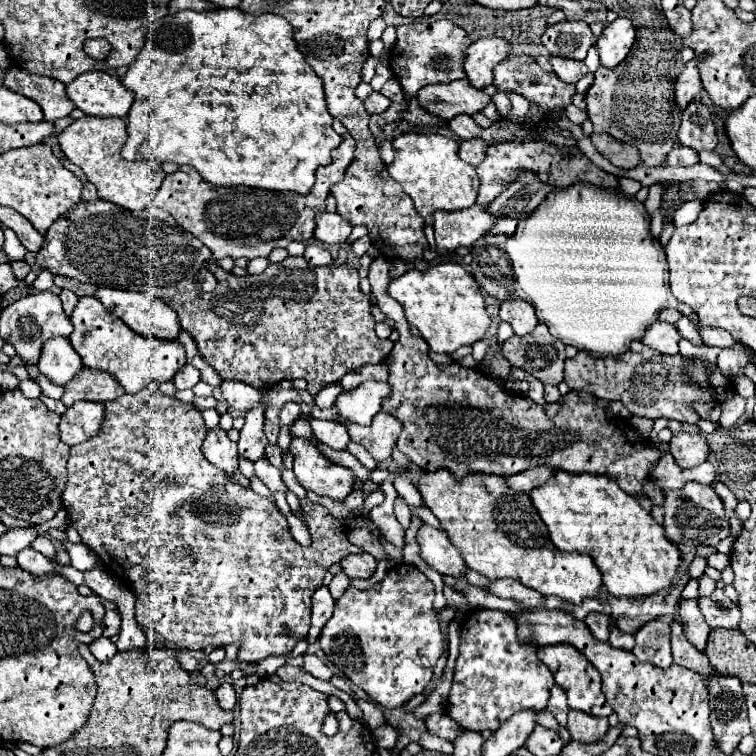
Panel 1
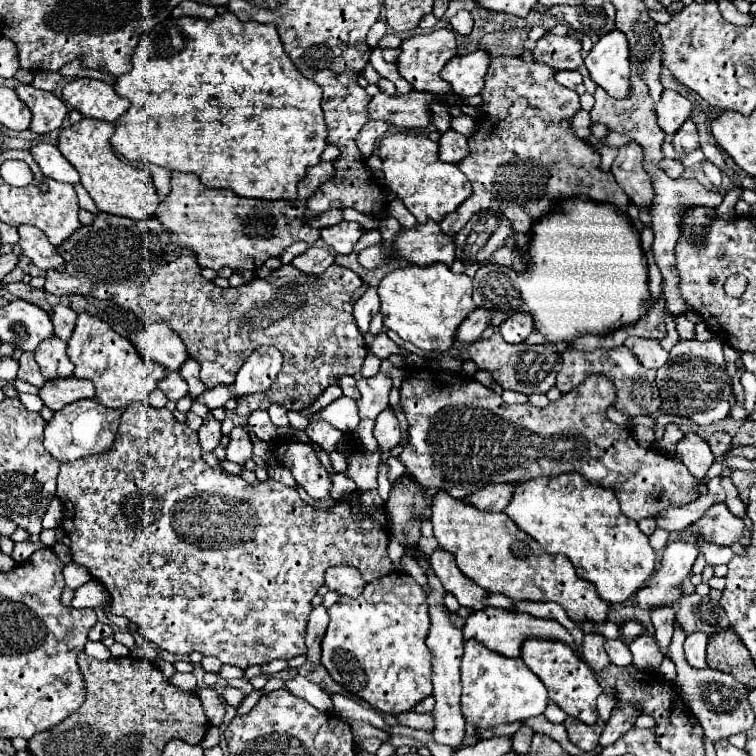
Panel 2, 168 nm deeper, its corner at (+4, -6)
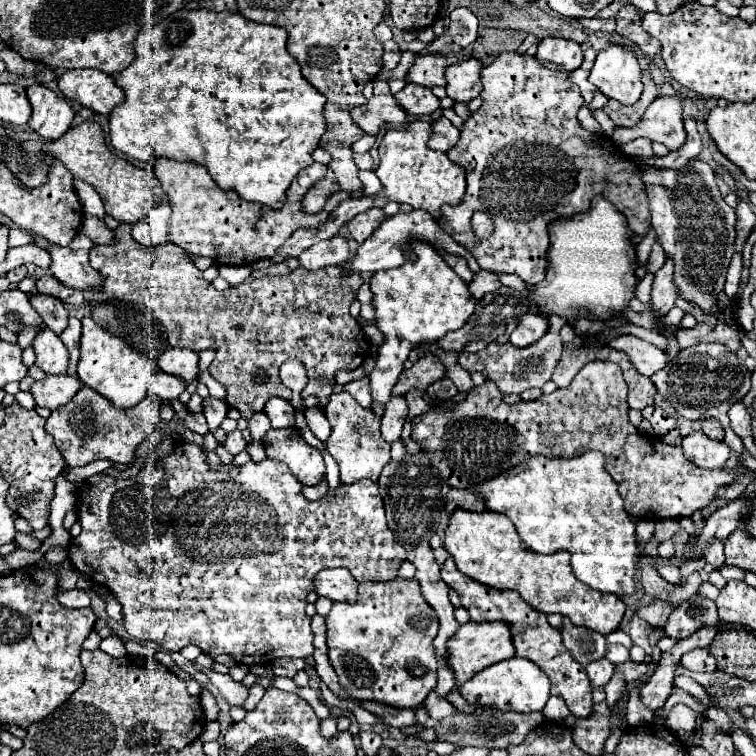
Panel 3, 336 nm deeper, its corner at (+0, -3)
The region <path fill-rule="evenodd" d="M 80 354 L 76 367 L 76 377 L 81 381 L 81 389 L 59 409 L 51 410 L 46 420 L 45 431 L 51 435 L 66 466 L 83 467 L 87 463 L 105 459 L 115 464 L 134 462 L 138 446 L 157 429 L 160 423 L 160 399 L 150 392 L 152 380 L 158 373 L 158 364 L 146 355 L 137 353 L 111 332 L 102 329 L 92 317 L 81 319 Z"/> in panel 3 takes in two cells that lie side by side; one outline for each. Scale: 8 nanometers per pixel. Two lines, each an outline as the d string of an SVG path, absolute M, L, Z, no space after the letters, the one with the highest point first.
M92 317L81 319L82 332L80 335L80 354L76 367L76 377L82 386L103 395L117 409L130 409L150 394L154 376L158 373L158 364L146 355L137 353L111 332L102 329Z
M81 386L73 399L59 409L51 410L45 431L51 435L66 466L83 467L87 463L105 459L115 464L134 462L138 446L157 429L160 423L160 399L150 393L130 409L117 409L103 395L91 387Z

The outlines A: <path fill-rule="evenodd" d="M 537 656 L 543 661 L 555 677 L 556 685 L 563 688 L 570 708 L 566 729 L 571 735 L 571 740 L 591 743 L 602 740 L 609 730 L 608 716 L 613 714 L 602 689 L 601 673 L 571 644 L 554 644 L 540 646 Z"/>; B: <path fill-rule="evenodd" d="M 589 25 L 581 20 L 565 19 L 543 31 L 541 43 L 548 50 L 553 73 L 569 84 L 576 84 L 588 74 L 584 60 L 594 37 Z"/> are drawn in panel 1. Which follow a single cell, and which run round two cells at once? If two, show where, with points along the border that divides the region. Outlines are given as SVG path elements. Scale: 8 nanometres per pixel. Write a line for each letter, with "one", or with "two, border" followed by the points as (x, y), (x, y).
A: two, border (570, 709), (579, 709), (595, 716), (606, 717)
B: two, border (550, 56), (558, 55), (561, 58), (583, 61)

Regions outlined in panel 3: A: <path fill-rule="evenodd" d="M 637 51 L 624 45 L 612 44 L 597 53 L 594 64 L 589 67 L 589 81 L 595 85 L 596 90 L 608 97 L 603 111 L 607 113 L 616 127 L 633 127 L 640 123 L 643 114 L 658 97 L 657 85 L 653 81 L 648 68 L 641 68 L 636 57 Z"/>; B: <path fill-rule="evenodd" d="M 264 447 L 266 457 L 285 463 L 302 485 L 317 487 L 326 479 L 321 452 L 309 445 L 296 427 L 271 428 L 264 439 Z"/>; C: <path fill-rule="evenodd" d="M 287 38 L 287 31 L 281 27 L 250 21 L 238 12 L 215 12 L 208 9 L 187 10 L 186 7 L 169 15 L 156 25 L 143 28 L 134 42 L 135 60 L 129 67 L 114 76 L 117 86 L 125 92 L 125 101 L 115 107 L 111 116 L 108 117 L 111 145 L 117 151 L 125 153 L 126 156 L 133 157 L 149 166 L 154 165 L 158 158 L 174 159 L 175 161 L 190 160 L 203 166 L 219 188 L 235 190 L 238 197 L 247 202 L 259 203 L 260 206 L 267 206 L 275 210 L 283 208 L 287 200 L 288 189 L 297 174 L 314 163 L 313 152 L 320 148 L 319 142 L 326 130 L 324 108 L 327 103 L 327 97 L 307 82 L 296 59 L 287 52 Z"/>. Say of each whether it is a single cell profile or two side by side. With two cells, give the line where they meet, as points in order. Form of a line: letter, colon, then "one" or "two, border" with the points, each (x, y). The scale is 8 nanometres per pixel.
A: two, border (642, 68), (643, 90), (636, 101), (622, 104), (616, 99), (608, 98)
B: one
C: one

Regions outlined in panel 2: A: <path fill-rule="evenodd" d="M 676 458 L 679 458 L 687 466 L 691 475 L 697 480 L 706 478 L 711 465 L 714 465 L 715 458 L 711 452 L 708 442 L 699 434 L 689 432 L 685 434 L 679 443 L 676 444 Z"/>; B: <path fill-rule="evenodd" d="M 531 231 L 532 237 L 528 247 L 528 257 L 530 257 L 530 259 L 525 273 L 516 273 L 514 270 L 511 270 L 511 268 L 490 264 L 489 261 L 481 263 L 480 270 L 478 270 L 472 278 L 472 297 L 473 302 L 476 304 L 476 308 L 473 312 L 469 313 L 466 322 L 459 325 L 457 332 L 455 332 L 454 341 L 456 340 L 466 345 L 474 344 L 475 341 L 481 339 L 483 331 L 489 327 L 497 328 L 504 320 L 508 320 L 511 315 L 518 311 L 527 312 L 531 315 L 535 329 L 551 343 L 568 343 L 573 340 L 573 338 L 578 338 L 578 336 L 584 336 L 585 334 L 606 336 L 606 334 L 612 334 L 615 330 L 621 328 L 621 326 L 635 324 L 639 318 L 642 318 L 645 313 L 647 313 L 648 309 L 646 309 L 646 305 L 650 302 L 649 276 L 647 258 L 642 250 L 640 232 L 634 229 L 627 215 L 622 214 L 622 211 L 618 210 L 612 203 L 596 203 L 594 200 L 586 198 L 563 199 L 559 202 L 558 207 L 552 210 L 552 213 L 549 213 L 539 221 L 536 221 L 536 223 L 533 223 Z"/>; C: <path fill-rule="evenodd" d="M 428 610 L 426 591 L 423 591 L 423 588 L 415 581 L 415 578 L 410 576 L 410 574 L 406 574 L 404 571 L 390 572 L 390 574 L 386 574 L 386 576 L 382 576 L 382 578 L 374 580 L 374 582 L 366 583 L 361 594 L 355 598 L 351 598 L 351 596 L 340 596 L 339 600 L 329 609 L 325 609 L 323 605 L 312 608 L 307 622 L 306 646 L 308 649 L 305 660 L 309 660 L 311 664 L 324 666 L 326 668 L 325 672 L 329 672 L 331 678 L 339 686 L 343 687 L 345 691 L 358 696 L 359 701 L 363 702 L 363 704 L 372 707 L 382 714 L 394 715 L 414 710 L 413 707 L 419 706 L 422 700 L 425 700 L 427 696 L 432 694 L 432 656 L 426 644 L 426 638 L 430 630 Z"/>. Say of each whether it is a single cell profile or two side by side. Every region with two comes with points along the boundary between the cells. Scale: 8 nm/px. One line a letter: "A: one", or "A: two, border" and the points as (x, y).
A: one
B: one
C: two, border (327, 609), (328, 623), (321, 641), (320, 664)

